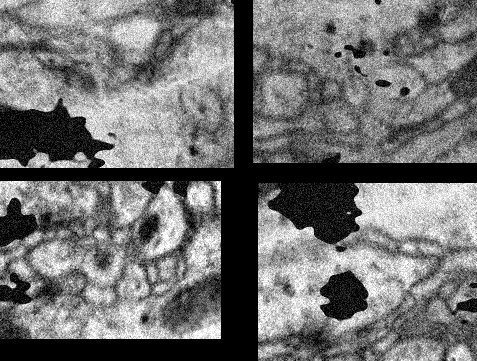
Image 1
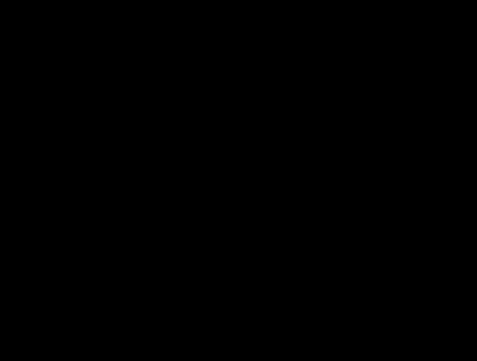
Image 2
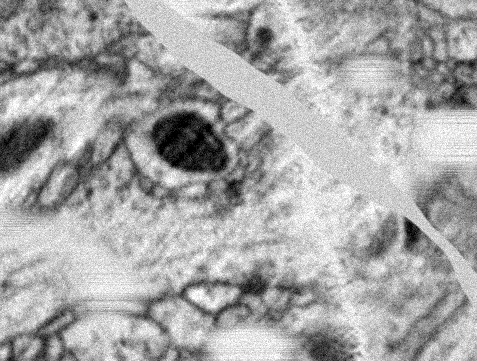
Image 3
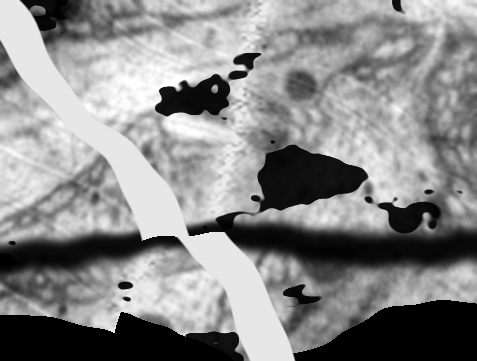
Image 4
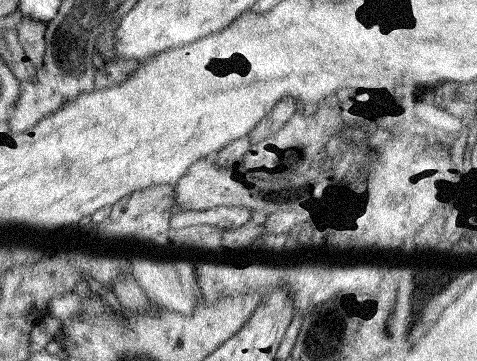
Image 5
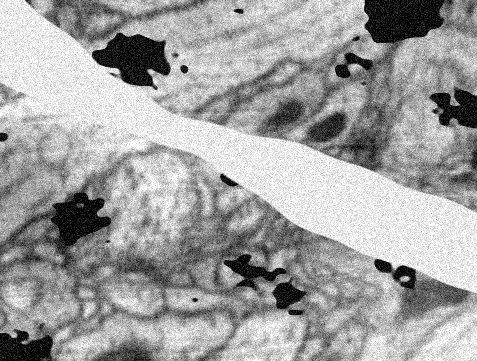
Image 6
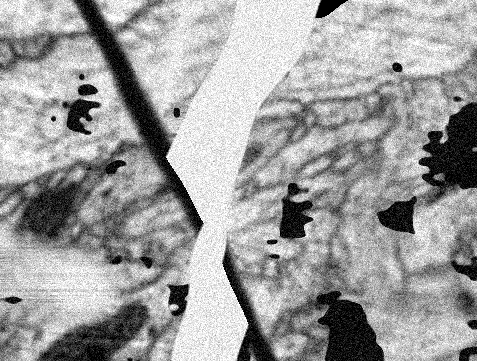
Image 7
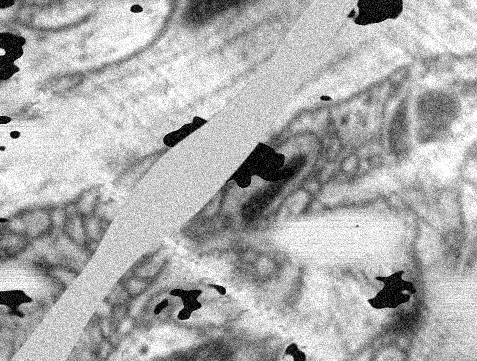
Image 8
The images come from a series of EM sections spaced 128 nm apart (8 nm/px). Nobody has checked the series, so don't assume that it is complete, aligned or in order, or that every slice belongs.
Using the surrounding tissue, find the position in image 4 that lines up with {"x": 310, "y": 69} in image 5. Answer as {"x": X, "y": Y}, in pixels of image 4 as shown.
{"x": 322, "y": 21}

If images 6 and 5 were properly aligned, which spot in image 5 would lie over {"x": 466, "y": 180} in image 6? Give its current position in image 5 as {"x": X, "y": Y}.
{"x": 461, "y": 238}

